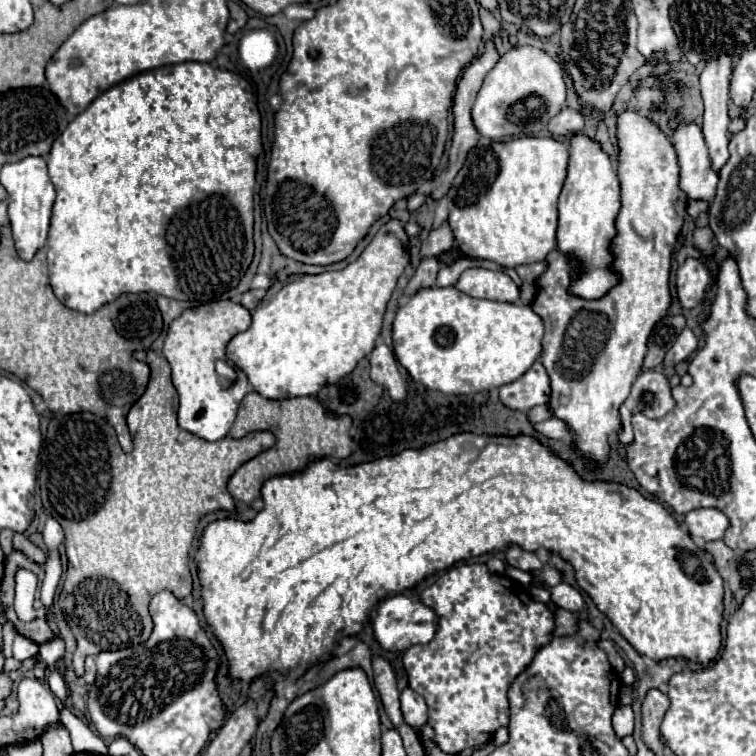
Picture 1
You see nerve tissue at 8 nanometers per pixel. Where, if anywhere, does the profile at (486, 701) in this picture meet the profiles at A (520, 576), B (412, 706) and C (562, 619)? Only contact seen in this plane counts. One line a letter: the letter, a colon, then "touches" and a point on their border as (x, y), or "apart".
A: touches (515, 580)
B: touches (423, 699)
C: touches (553, 623)

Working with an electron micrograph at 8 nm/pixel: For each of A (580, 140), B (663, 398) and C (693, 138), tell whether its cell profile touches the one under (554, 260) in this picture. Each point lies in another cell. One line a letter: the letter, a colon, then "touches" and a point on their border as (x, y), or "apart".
A: touches (611, 249)
B: touches (632, 384)
C: touches (679, 170)

